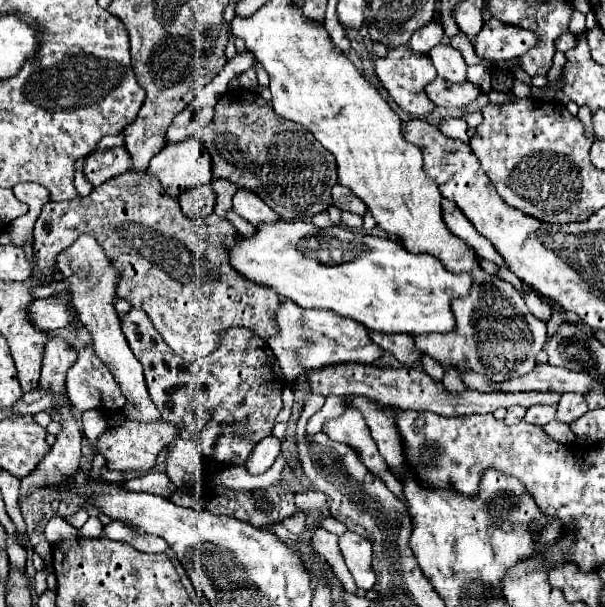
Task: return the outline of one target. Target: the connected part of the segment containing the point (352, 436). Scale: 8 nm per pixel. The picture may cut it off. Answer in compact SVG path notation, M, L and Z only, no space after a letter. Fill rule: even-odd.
M347 406L345 412L333 420L327 420L321 428L331 440L335 442L343 442L347 446L351 446L361 462L377 476L385 482L385 486L399 498L403 500L405 494L403 494L403 482L401 478L387 466L387 462L383 460L383 456L379 454L373 438L371 438L371 430L367 426L367 422L363 420L363 414L353 408L353 406Z

